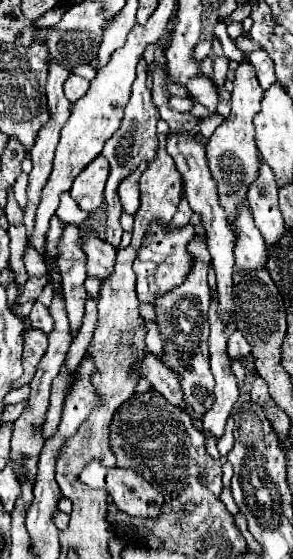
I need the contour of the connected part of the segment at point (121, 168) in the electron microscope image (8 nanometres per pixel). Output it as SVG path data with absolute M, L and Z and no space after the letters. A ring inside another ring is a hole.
M141 58L137 78L133 82L133 92L131 92L131 98L129 98L129 102L125 106L125 116L121 120L121 126L115 132L115 136L105 144L105 148L101 152L107 158L109 166L111 166L109 180L107 180L107 186L105 186L105 202L109 206L105 240L111 246L119 246L121 234L123 234L123 228L119 224L121 206L119 206L119 198L117 198L117 186L119 186L121 178L125 178L125 174L131 174L141 162L151 162L155 158L155 154L157 154L157 130L155 130L155 126L161 120L161 116L159 116L157 106L151 100L151 90L145 84L145 76L147 76L147 62L145 62L145 58Z

